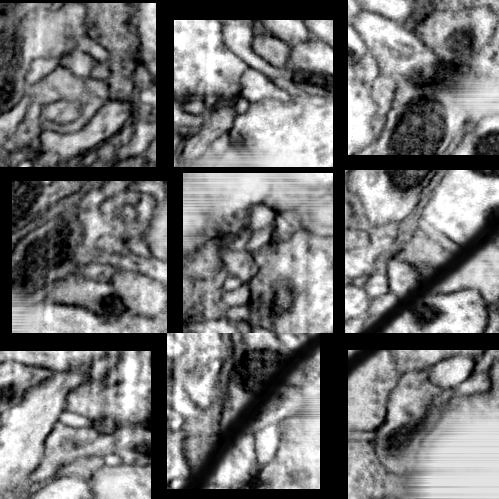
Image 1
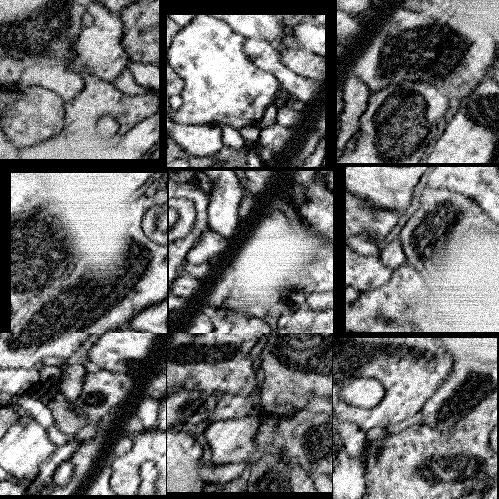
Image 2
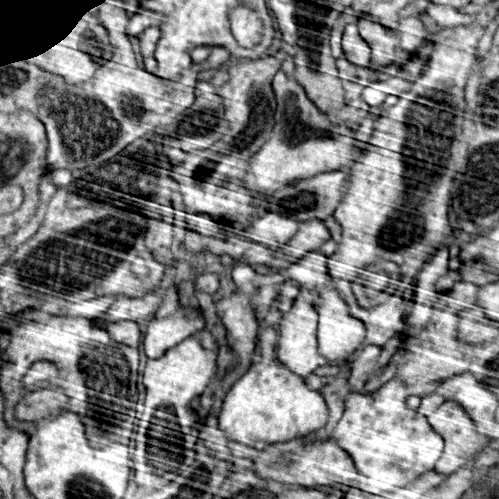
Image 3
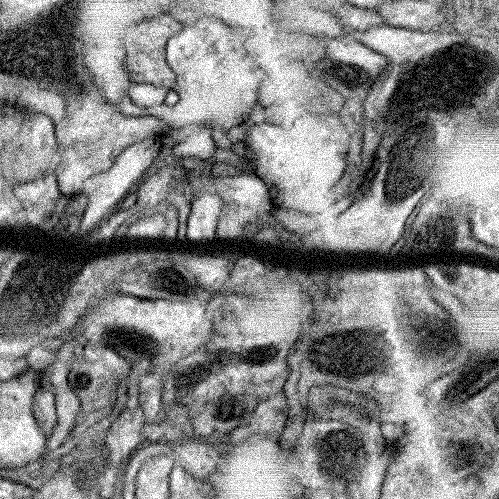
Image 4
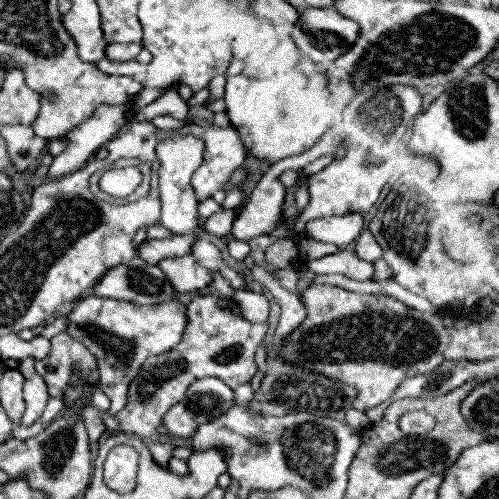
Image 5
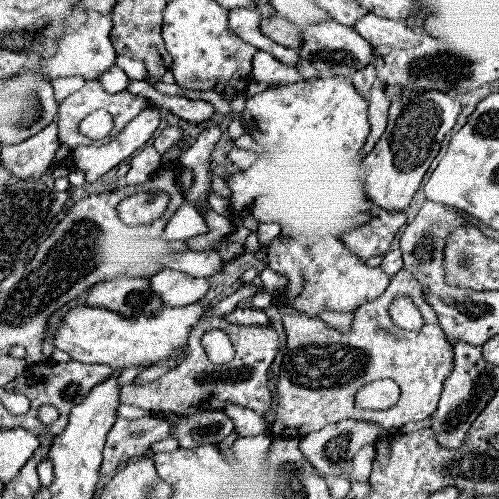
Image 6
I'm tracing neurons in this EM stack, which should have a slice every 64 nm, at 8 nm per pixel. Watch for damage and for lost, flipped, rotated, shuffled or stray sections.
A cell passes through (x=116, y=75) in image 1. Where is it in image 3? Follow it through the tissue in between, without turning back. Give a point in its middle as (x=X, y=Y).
(x=461, y=443)

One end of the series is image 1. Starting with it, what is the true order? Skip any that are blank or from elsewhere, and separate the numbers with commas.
1, 6, 2, 4, 5, 3

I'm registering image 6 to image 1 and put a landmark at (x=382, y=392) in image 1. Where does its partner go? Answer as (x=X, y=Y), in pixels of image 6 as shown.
(x=433, y=380)

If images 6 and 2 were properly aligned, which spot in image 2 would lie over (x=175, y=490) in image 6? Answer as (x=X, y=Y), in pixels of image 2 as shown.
(x=153, y=472)

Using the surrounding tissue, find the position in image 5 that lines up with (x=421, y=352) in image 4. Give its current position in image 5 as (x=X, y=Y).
(x=397, y=353)

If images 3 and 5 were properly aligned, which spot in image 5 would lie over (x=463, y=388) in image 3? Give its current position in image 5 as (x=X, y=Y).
(x=95, y=46)

